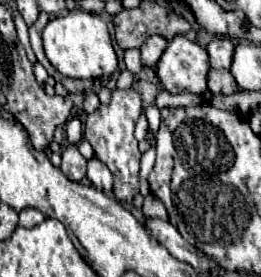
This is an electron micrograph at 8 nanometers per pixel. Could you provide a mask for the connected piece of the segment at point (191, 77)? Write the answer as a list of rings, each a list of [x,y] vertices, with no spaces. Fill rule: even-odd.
[[[176,35],[172,41],[168,41],[168,47],[156,67],[160,83],[170,93],[190,91],[202,95],[208,89],[208,71],[208,51],[190,41],[186,35]]]

